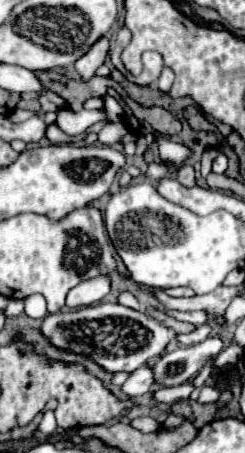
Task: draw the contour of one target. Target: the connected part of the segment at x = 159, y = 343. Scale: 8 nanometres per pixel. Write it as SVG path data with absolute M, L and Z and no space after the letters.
M96 303L74 311L48 313L40 323L40 331L56 349L86 355L108 373L134 371L142 367L150 357L162 355L174 337L168 327L148 317L144 311L120 303Z

